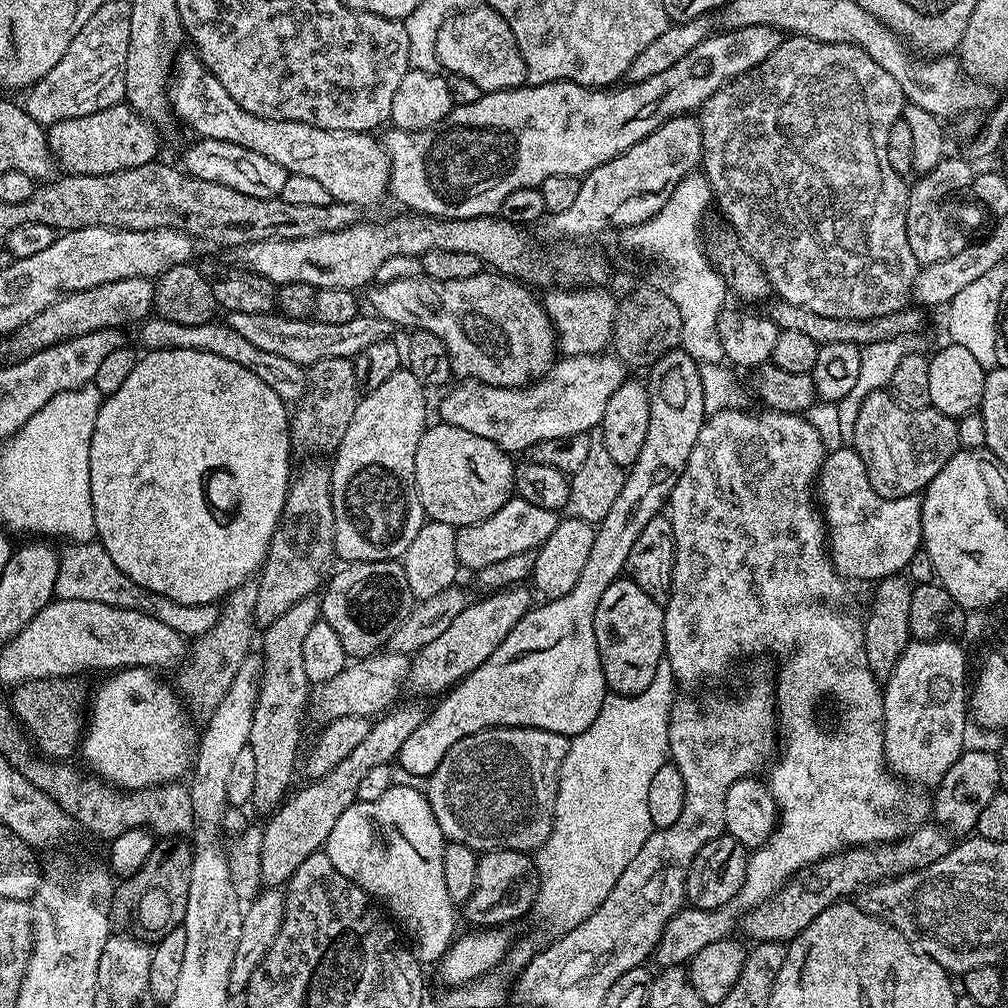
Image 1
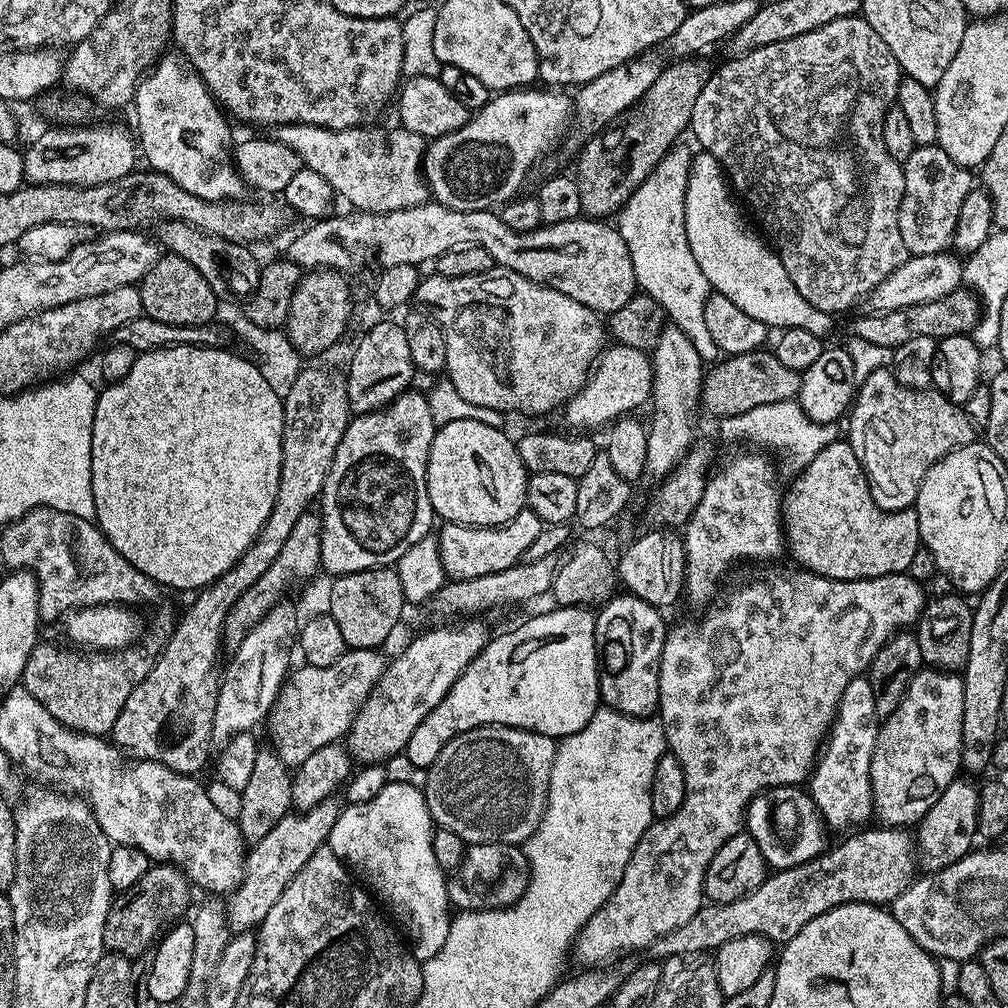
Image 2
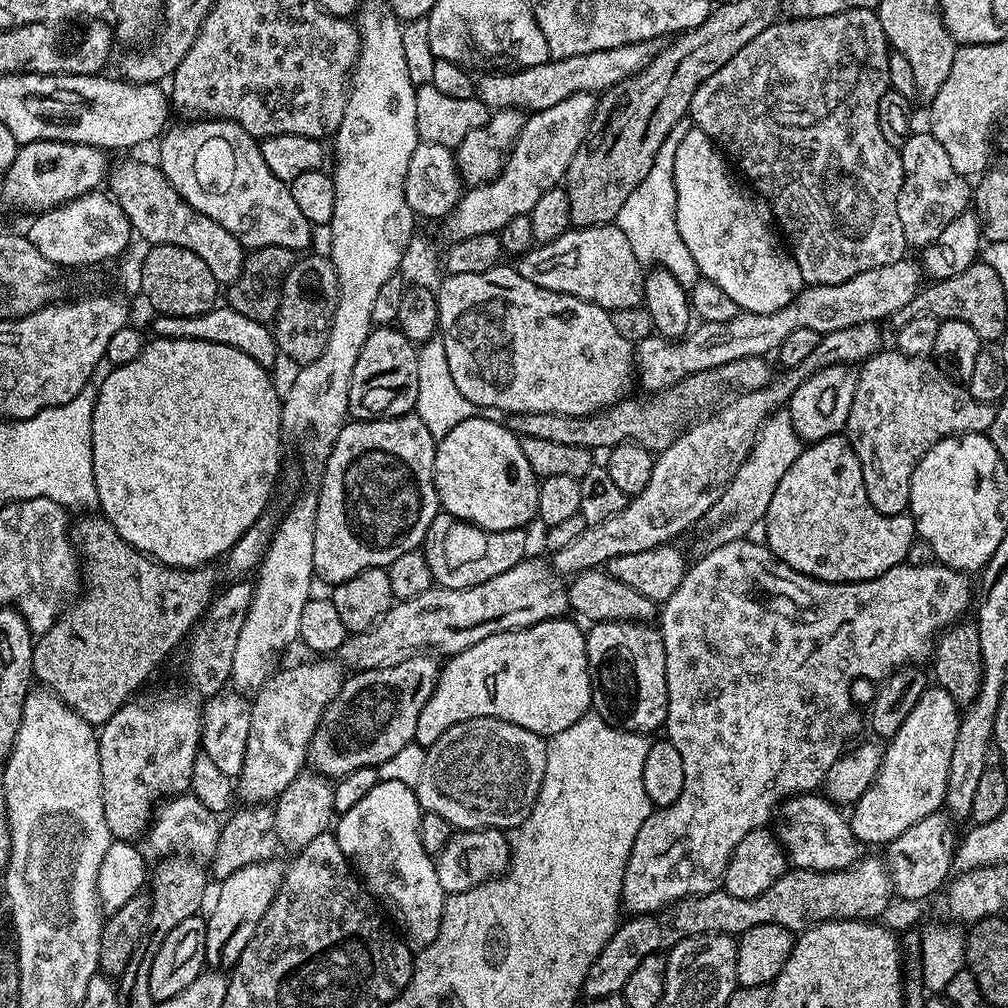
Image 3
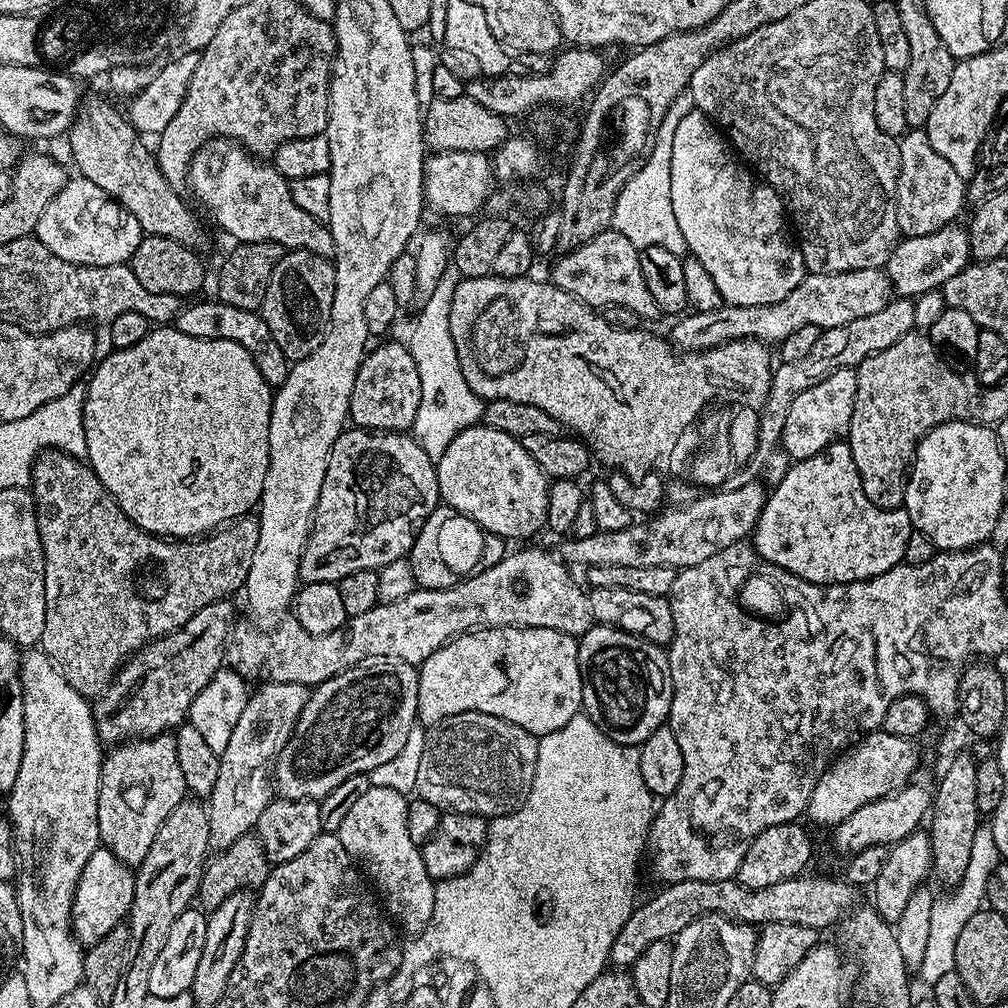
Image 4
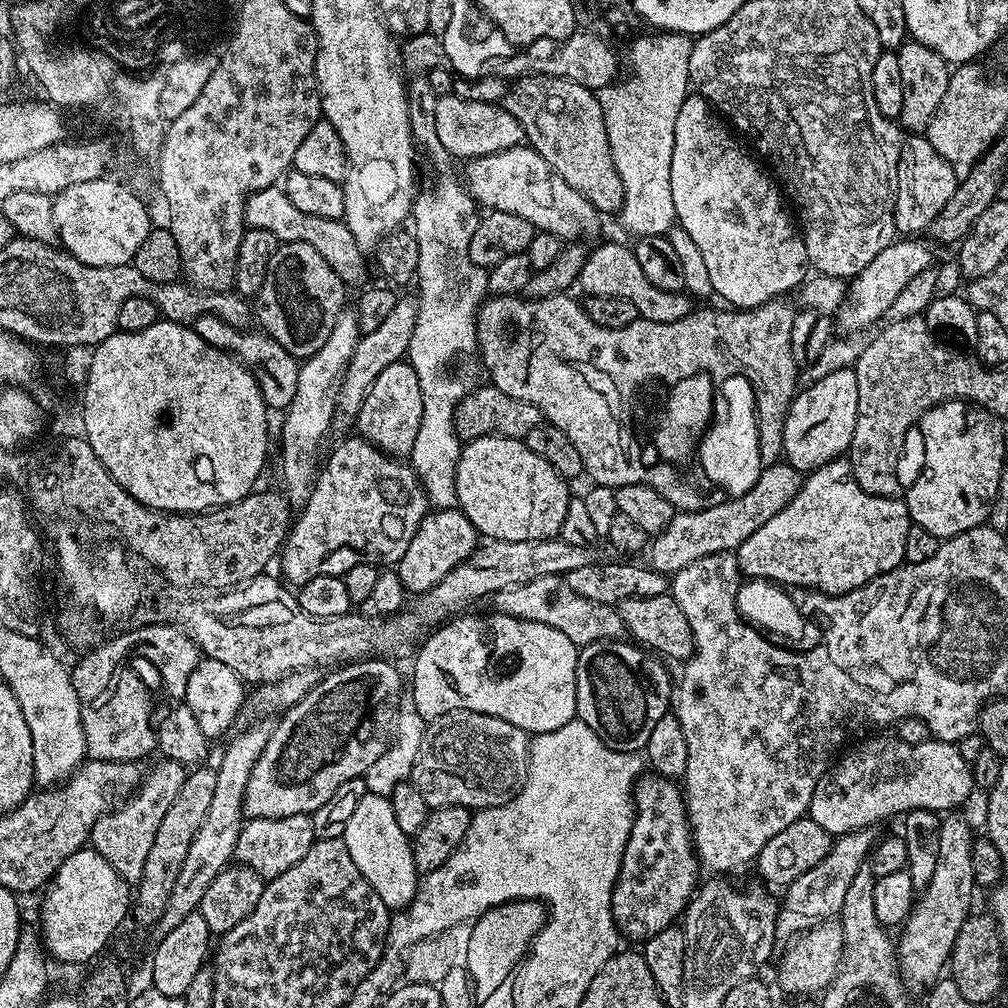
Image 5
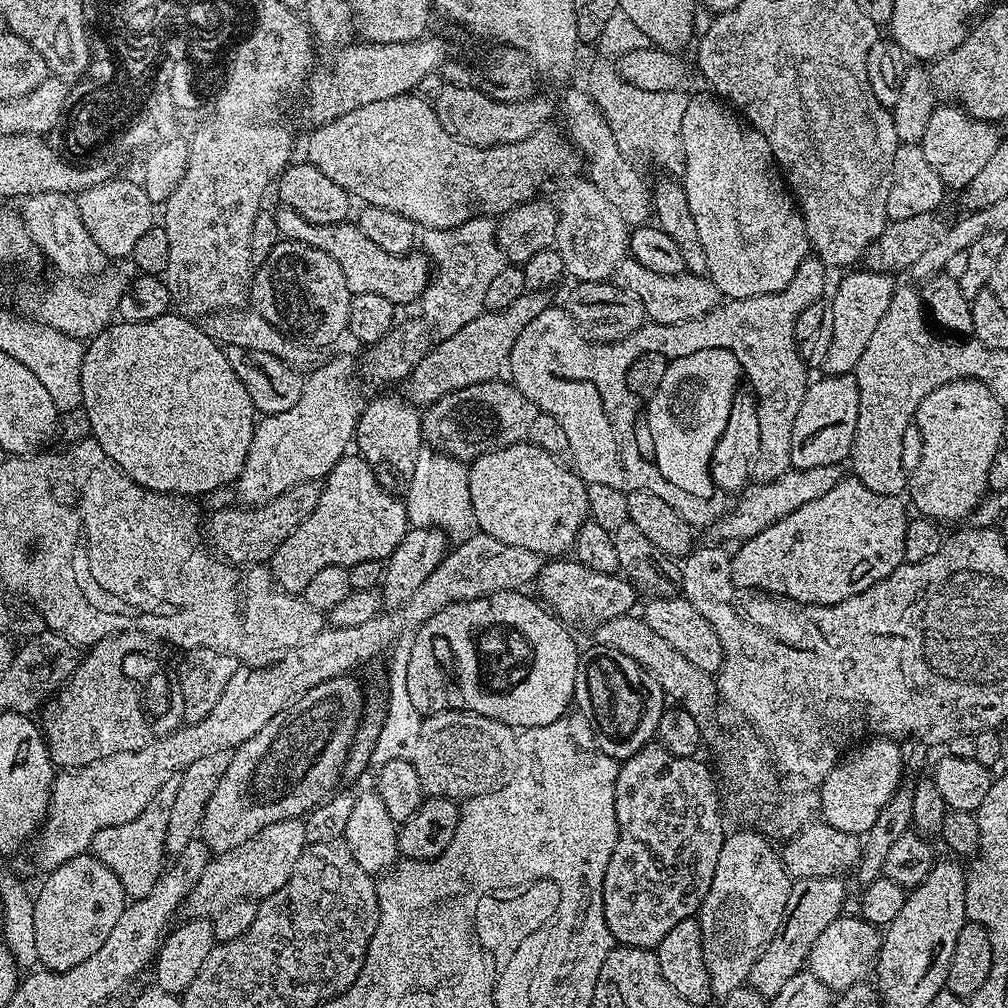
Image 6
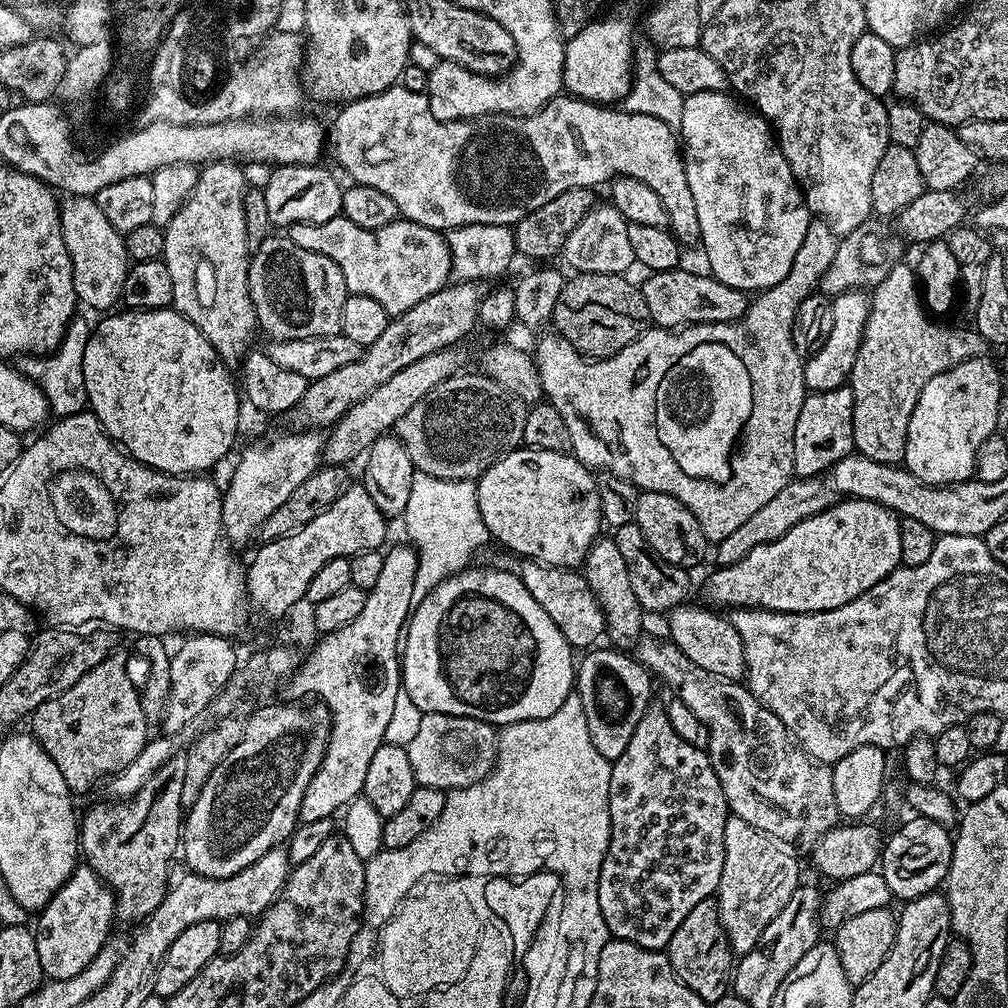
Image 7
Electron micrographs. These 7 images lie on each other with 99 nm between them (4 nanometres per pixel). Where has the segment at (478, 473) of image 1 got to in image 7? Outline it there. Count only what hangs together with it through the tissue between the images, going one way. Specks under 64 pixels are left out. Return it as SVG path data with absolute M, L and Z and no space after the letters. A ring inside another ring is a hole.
M527 446L515 448L513 452L507 452L501 460L494 462L480 475L479 480L475 481L476 493L478 494L478 508L482 514L482 522L486 522L486 530L489 531L493 541L505 544L512 552L517 552L520 558L535 560L537 564L549 564L555 568L579 569L592 550L592 545L596 543L601 535L603 510L600 508L600 496L597 478L592 477L592 472L588 469L589 465L585 461L576 459L575 456L566 452L555 452L554 450L534 450Z

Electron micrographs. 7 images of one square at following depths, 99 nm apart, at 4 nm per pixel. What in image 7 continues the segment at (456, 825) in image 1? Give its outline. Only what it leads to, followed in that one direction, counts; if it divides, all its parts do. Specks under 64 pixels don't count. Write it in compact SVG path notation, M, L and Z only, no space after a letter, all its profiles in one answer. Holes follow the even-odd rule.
M437 712L423 713L419 729L407 746L417 785L441 790L474 786L474 782L486 778L496 767L497 739L497 729L484 720Z

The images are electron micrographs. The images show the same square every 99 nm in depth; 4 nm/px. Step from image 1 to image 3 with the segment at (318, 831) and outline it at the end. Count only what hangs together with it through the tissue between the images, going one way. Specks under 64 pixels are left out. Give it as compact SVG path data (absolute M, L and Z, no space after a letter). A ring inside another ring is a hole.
M273 858L266 862L258 862L254 866L242 866L242 870L234 870L225 880L219 881L220 893L212 904L212 913L206 919L206 954L204 963L212 970L231 970L236 967L238 958L242 958L242 950L246 950L246 942L254 938L254 930L258 930L258 922L277 903L284 886L285 865Z

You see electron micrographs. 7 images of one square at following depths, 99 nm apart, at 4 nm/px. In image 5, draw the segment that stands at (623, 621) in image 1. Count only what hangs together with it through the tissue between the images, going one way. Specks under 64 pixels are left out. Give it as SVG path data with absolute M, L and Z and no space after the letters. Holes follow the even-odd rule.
M627 639L599 640L583 645L576 658L576 714L586 722L606 746L623 752L640 752L647 749L650 733L658 718L669 715L670 701L674 696L674 680L664 669L665 661L657 658L651 651L629 642Z

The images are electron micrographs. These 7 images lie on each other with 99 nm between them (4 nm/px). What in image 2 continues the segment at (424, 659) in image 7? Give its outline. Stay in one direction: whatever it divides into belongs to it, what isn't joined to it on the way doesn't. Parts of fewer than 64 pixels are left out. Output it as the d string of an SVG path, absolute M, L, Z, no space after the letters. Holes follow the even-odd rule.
M556 606L553 609L553 612L544 612L541 616L530 617L525 624L518 625L513 632L504 632L501 636L493 635L489 639L488 645L480 651L478 658L474 658L474 662L470 662L470 666L466 666L466 670L457 678L454 686L450 686L446 698L442 698L442 702L438 702L438 706L434 706L434 710L430 710L430 714L426 714L426 718L422 718L422 722L418 722L418 730L414 730L414 734L410 734L410 742L404 747L403 755L408 756L414 766L427 770L436 761L442 746L446 746L446 742L450 742L458 734L481 728L487 724L501 724L507 728L524 728L527 732L537 732L543 736L563 738L570 734L578 734L578 730L582 730L586 726L586 722L590 722L590 718L594 718L597 708L601 707L602 704L600 699L598 645L596 642L596 612L591 607Z

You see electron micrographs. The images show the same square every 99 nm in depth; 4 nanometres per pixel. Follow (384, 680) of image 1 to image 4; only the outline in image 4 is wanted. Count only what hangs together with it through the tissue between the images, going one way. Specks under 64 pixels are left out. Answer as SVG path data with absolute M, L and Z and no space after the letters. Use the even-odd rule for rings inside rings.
M264 682L259 687L249 695L246 710L242 710L226 750L219 753L218 780L206 804L210 822L208 847L212 850L226 849L238 842L238 838L249 835L258 818L262 818L262 810L266 810L268 801L274 796L270 777L276 757L288 745L310 695L305 685L294 682Z

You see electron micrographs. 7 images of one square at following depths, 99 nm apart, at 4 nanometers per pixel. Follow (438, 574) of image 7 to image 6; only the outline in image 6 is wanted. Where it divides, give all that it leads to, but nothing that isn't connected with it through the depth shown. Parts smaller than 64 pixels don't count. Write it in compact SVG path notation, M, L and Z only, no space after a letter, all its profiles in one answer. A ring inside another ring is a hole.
M421 447L414 474L406 489L408 523L414 528L438 528L451 541L461 542L475 533L474 510L470 502L468 468L465 461L455 460L445 452Z

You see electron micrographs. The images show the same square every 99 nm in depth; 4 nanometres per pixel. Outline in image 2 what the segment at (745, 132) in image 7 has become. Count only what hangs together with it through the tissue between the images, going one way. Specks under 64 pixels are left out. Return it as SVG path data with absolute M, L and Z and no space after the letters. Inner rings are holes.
M697 151L688 167L686 242L690 242L690 254L694 254L694 262L698 262L702 274L706 274L709 285L726 294L726 298L750 314L750 318L767 324L769 329L801 328L828 338L833 317L810 306L810 302L798 294L780 257L769 247L765 237L744 221L739 207L720 163L710 153Z

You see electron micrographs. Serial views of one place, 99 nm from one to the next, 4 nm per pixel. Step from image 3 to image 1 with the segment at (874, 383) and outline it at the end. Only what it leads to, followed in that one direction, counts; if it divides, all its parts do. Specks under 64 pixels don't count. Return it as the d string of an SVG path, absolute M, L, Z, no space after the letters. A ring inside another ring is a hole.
M888 390L872 392L865 397L861 409L858 410L851 443L867 466L868 477L876 487L876 493L882 498L891 500L923 493L934 478L934 474L938 474L938 470L946 466L946 462L955 452L961 451L958 423L953 417L942 414L931 406L913 412L906 410L898 406L898 402L892 399L891 391Z

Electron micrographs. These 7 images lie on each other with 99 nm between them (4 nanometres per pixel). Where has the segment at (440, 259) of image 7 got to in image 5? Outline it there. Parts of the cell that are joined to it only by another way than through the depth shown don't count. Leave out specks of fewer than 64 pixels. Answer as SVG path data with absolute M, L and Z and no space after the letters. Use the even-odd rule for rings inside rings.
M273 186L264 188L248 197L244 203L244 223L248 228L261 228L270 230L282 242L306 242L306 246L314 246L322 258L338 274L345 285L352 286L360 280L360 256L362 250L358 242L354 242L354 236L344 225L343 219L331 220L330 218L318 218L318 214L306 214L290 202L290 198L284 193L283 187Z

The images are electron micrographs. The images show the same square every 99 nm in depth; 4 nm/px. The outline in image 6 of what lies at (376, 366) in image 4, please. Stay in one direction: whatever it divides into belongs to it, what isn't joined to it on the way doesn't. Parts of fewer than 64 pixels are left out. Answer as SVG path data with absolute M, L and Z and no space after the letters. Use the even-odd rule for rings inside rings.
M403 395L380 396L373 404L363 405L356 424L354 444L360 447L359 455L374 470L380 487L387 488L393 494L407 489L414 474L414 462L418 462L424 439L420 426L421 415L421 409Z

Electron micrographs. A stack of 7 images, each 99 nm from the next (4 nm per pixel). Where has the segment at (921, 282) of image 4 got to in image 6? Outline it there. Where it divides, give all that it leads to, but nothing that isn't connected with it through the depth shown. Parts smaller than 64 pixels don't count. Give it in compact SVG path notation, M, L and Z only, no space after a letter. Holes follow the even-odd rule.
M867 270L851 272L844 274L849 274L849 276L841 278L836 293L830 296L834 331L830 334L830 350L826 350L826 358L822 365L823 375L826 376L846 376L855 373L862 353L866 351L866 345L870 343L870 338L874 335L874 329L878 327L878 322L882 322L882 314L886 314L886 306L890 306L890 298L898 286L897 281L892 281L895 279L887 272L869 272Z

